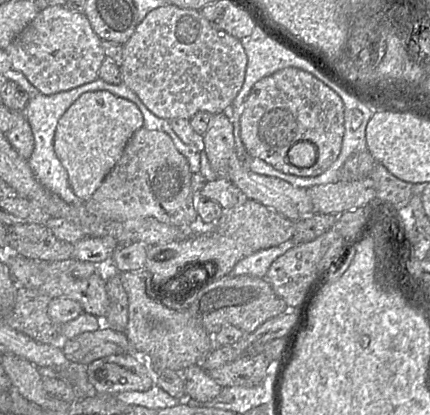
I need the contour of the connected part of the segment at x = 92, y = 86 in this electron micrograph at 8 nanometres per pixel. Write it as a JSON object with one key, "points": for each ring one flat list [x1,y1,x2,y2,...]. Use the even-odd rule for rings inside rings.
{"points":[[98,77,96,80,90,83,86,83,84,85,81,85,79,87,73,88,68,91,58,92,53,95,44,95,40,93,37,96,30,98,29,103,25,108,24,116,31,127,33,137,34,137,34,149,31,157,28,160,28,163,35,178,48,191,56,194,68,204,85,203,82,200,80,200,73,192,69,184,67,171,62,166,57,155,55,154,53,142,54,142,55,130,60,117,83,93,91,92,91,91,108,91,118,97,125,98,135,103,137,107,140,109,141,113,143,114,143,119,144,119,143,126,149,130,159,130,167,133,171,137,177,150,181,154,183,154,188,160,191,172,199,173,200,171,199,148,195,145,185,144,174,132,171,126,170,120,157,117,155,114,153,114,144,105,141,99,125,84,123,83,118,85,109,84]]}

